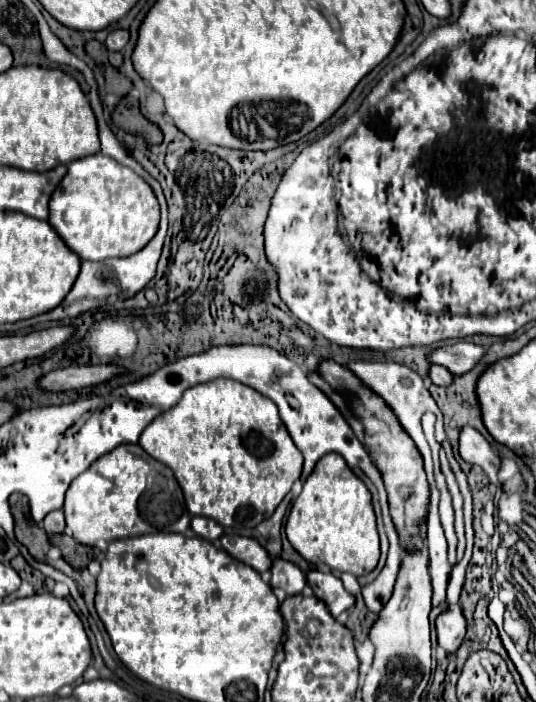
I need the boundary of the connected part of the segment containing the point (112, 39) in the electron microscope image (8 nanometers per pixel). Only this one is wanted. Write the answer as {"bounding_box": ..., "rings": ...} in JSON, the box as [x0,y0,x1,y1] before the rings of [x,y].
{"bounding_box":[106,29,130,51],"rings":[[[116,29],[116,31],[112,31],[112,33],[108,35],[106,47],[108,47],[110,51],[124,51],[124,47],[128,45],[128,41],[130,41],[130,33],[128,33],[126,29]]]}

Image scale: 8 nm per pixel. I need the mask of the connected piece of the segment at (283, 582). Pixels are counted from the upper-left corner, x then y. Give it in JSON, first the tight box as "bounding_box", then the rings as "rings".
{"bounding_box":[270,559,306,595],"rings":[[[274,559],[270,573],[272,573],[270,585],[280,587],[282,591],[286,591],[286,595],[298,595],[306,587],[306,575],[300,571],[298,565],[290,561]]]}

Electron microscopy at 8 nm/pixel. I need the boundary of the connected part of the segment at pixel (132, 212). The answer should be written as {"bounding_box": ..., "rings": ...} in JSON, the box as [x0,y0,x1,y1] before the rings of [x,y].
{"bounding_box":[48,153,160,261],"rings":[[[96,153],[86,159],[78,159],[70,163],[66,177],[60,181],[60,185],[52,193],[48,221],[64,239],[64,243],[68,243],[72,251],[76,251],[76,255],[88,261],[102,261],[110,257],[128,257],[144,249],[146,243],[158,231],[160,205],[152,187],[144,179],[140,179],[140,175],[136,175],[128,167],[122,167],[114,159],[108,159],[102,153]]]}

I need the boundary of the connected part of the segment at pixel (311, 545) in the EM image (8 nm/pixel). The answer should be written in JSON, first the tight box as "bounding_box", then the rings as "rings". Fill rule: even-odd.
{"bounding_box":[286,453,380,577],"rings":[[[330,453],[328,457],[320,459],[316,463],[312,475],[304,481],[302,493],[296,497],[288,521],[286,521],[286,537],[292,543],[292,547],[310,563],[326,563],[332,569],[338,569],[340,573],[352,573],[354,577],[368,575],[376,569],[380,559],[380,541],[376,531],[376,517],[370,501],[370,493],[366,485],[348,469],[348,465],[342,461],[340,455]]]}

